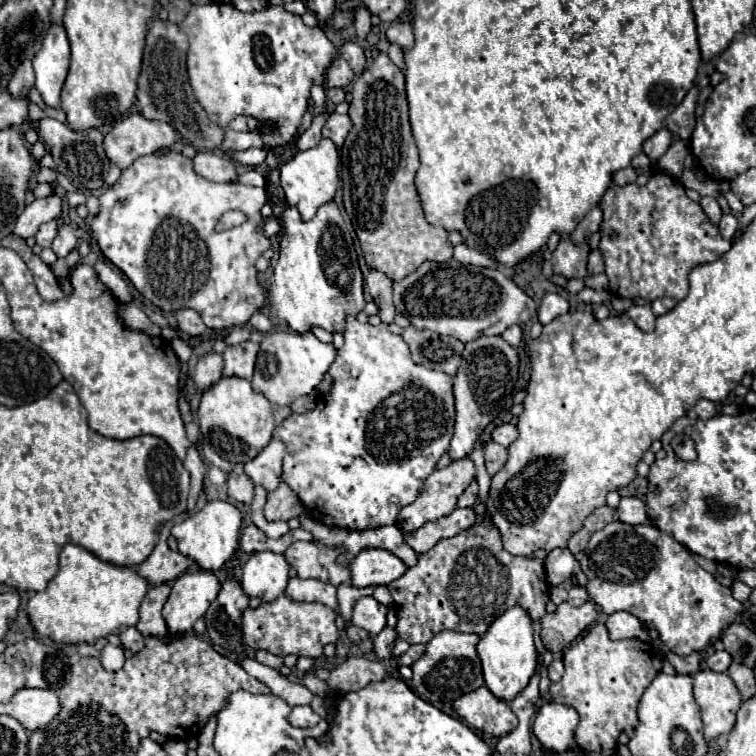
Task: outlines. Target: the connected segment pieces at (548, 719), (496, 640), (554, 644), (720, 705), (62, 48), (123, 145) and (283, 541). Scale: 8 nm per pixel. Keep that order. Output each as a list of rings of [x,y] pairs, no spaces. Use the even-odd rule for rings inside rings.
[[[542,704],[534,718],[534,734],[544,748],[566,752],[574,748],[574,730],[578,726],[578,712],[566,704]]]
[[[514,606],[506,610],[494,624],[488,628],[488,632],[478,642],[478,656],[482,662],[484,672],[484,684],[486,688],[504,702],[514,700],[528,684],[528,680],[536,672],[536,648],[534,648],[534,630],[528,614]]]
[[[588,600],[582,606],[570,606],[562,602],[552,614],[540,620],[540,636],[544,648],[550,652],[566,650],[590,624],[596,620],[596,604]]]
[[[708,668],[694,676],[694,698],[704,720],[704,738],[710,742],[716,736],[728,734],[734,728],[736,712],[742,704],[740,692],[728,674]]]
[[[60,22],[50,26],[32,64],[36,72],[36,90],[42,100],[52,108],[60,108],[60,92],[70,66],[70,42]]]
[[[130,114],[106,134],[104,150],[110,162],[124,170],[136,158],[172,146],[178,140],[180,136],[170,124],[146,120],[142,114]]]
[[[248,524],[242,528],[240,534],[240,550],[244,554],[254,554],[254,552],[276,552],[276,554],[284,554],[286,548],[292,544],[293,538],[290,533],[278,540],[268,538],[260,528],[256,528],[254,524]]]

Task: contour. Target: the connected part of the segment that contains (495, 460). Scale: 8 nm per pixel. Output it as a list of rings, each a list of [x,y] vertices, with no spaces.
[[[486,442],[484,444],[484,460],[486,460],[486,470],[490,476],[494,476],[504,464],[506,464],[506,448],[496,444],[496,442]]]

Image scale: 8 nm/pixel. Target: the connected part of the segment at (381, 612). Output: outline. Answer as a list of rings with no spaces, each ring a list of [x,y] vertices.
[[[372,596],[360,598],[354,606],[352,624],[358,628],[368,630],[372,636],[376,636],[386,626],[386,606],[376,602]]]

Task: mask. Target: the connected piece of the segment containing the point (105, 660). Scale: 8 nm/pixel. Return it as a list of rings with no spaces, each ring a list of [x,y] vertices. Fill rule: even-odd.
[[[106,644],[104,650],[102,650],[102,656],[100,656],[100,662],[106,670],[114,672],[114,670],[120,670],[124,666],[124,650],[118,648],[118,646],[112,646],[112,644]]]

